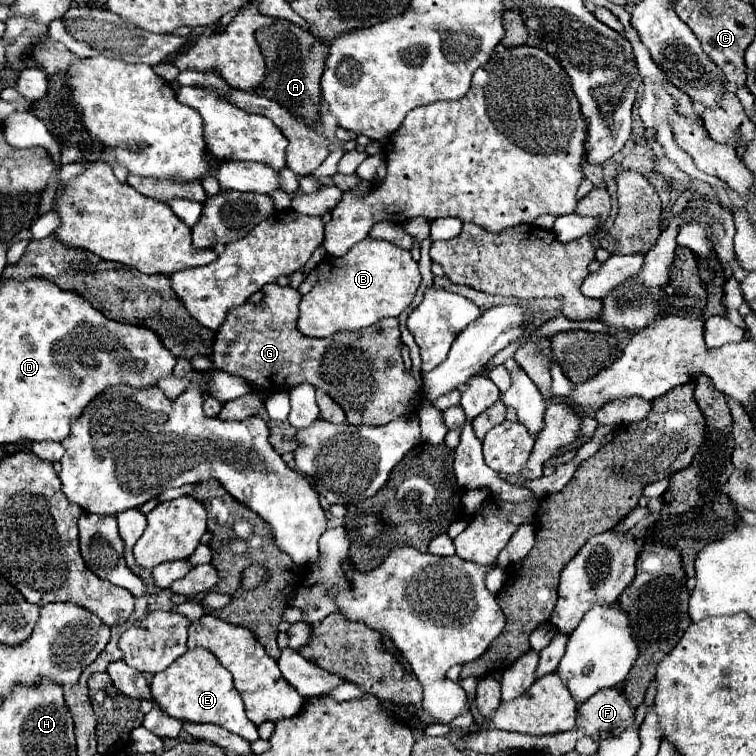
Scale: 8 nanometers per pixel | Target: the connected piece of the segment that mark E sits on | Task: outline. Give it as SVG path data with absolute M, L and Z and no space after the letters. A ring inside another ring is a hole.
M202 647L186 651L168 669L164 669L162 673L156 673L150 681L150 693L156 705L174 719L190 721L190 723L220 725L250 743L258 739L256 725L248 721L244 713L242 697L232 685L232 677L228 677L226 669L218 663L218 659Z

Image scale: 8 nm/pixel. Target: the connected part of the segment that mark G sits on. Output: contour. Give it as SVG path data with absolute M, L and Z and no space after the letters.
M270 283L266 285L266 289L262 289L262 293L264 299L260 303L248 301L226 315L224 337L216 337L214 343L214 355L212 355L214 367L244 377L254 387L264 387L264 389L294 387L304 381L312 383L314 387L322 387L346 411L346 419L352 425L386 425L392 419L408 415L412 409L416 409L420 389L416 391L416 381L412 379L412 375L406 375L404 369L404 359L400 355L398 319L388 317L362 331L342 331L324 339L312 339L302 335L296 327L298 305L302 299L300 291Z

